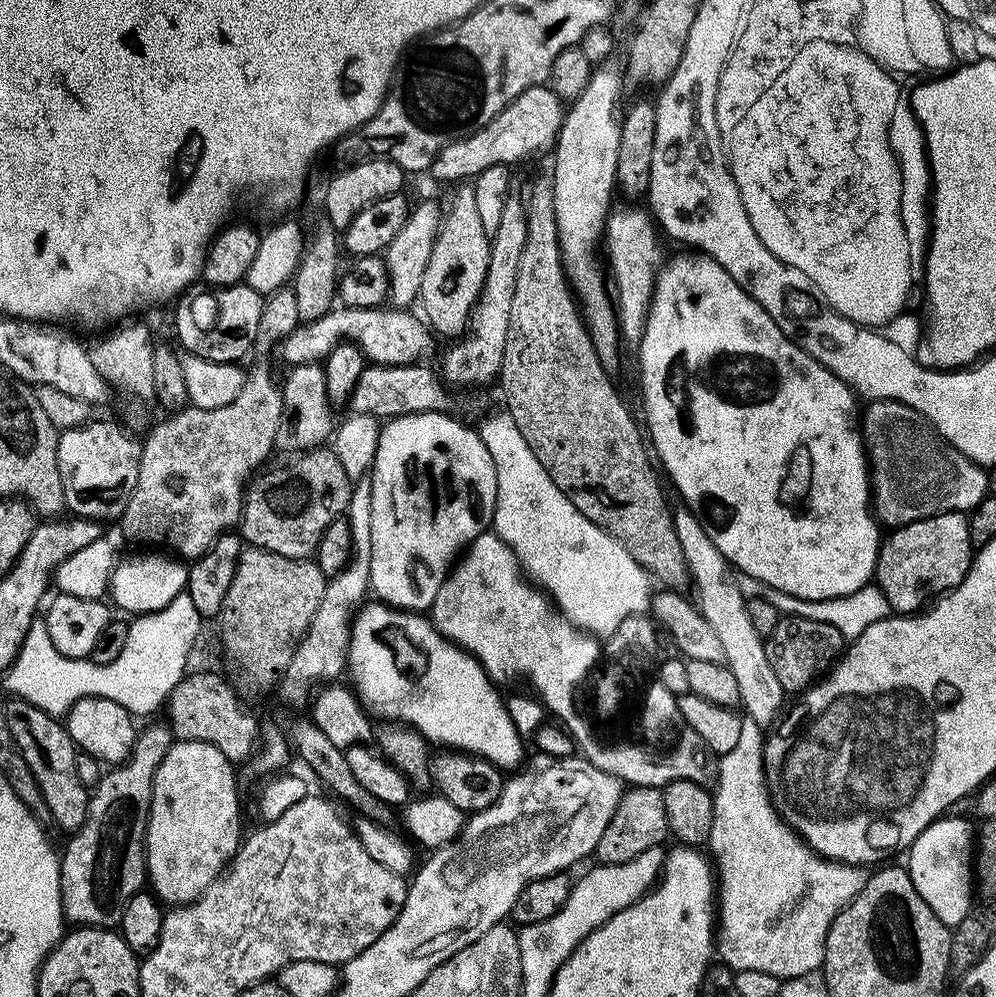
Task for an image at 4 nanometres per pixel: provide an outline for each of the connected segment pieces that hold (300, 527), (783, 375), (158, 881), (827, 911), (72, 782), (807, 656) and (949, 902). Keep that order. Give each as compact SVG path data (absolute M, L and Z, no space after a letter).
M328 446L312 448L285 460L288 460L285 464L265 467L252 477L244 494L244 509L238 528L251 547L265 548L286 558L306 560L315 557L316 548L330 522L341 519L347 513L354 480L348 476L336 452Z
M684 250L681 256L676 256L673 260L671 257L660 269L648 312L654 314L648 314L644 337L638 345L640 386L644 390L644 416L648 419L646 432L658 460L660 455L659 463L662 468L664 463L673 486L685 500L681 501L692 510L699 509L699 504L705 500L715 507L712 516L716 520L705 519L704 529L729 565L733 569L741 568L740 572L745 576L752 576L798 599L836 599L868 586L876 571L882 528L872 507L872 481L870 465L864 451L862 416L858 408L856 412L858 397L852 387L835 376L829 368L822 366L822 362L815 360L811 354L802 351L790 337L785 336L774 318L770 318L770 314L762 310L759 302L743 286L715 258L705 256L699 250Z
M176 740L170 754L162 758L162 766L154 774L152 801L148 811L148 829L144 835L146 849L146 880L152 883L151 891L165 905L192 904L213 882L224 875L236 857L242 843L240 836L240 792L236 789L236 772L233 761L210 746L210 742Z
M751 718L742 719L742 735L738 738L738 742L734 746L734 750L723 753L718 760L718 775L714 781L714 795L712 797L712 829L710 830L710 838L708 844L712 848L711 855L714 857L714 868L718 873L718 890L726 890L728 896L728 886L740 886L740 892L756 892L758 902L762 902L762 898L770 898L770 902L774 902L772 912L758 912L754 918L758 918L754 926L758 926L758 940L764 940L764 946L776 946L778 952L784 950L784 981L794 978L796 975L806 974L807 972L817 970L824 962L824 947L826 946L826 934L830 930L830 926L834 922L836 915L844 909L844 907L854 899L862 890L862 886L869 878L870 872L867 867L858 864L843 864L841 860L828 860L825 856L820 856L813 850L802 837L795 832L787 822L780 816L776 810L776 805L772 803L772 798L768 790L768 784L764 780L764 741L765 733L762 731L761 725L754 723Z
M12 698L3 707L6 722L10 722L10 734L14 734L14 742L18 742L18 750L22 750L22 758L26 758L26 766L30 766L42 790L42 798L46 798L46 806L52 815L51 823L57 824L64 834L77 832L82 822L86 822L90 792L78 778L78 749L65 725L46 710L19 698Z
M781 615L778 626L774 626L774 630L764 640L770 670L774 670L778 682L782 682L788 694L803 693L821 673L835 665L845 648L846 639L834 626L796 615Z
M945 815L934 820L907 849L906 867L914 882L914 890L922 894L922 902L938 914L943 924L955 926L974 907L974 828L960 816Z

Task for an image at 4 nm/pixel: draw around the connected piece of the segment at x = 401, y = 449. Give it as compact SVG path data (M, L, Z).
M415 412L412 415L402 415L389 419L380 429L379 442L375 463L370 469L372 481L373 521L371 522L370 538L372 539L372 553L370 554L370 588L377 592L383 603L394 607L403 608L406 612L423 613L431 609L434 598L442 586L442 582L450 575L458 557L467 549L474 538L483 532L489 531L494 510L496 509L496 471L492 456L480 440L479 431L475 427L467 428L459 424L453 415L443 412Z

